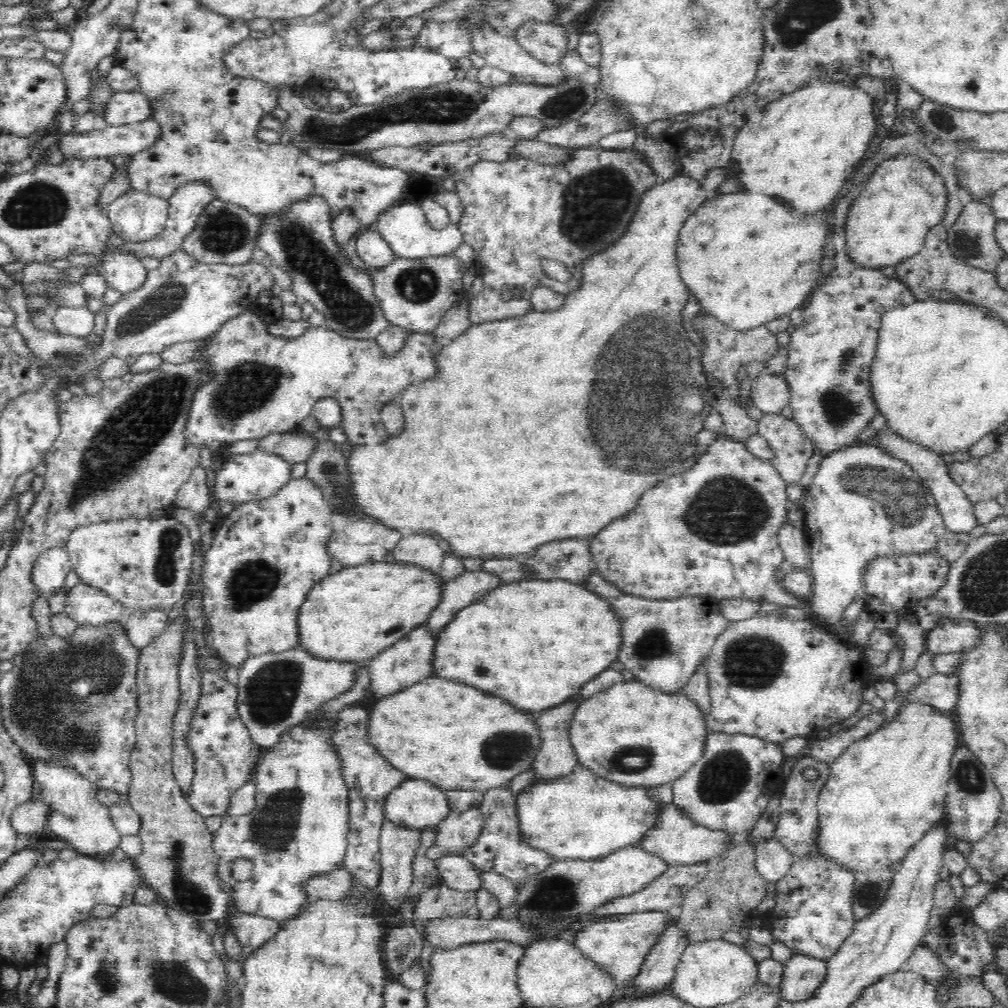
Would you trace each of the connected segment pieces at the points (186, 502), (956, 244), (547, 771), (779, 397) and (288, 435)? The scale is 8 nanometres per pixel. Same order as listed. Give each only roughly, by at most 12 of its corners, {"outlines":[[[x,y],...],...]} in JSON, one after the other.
{"outlines":[[[200,461],[178,489],[173,505],[203,514],[210,498]],[[979,200],[947,228],[948,249],[972,268],[995,271],[1005,253],[997,218]],[[576,703],[537,714],[543,748],[535,782],[565,778],[579,763],[569,738]],[[764,368],[754,378],[750,403],[766,413],[789,405],[788,383]],[[282,432],[257,450],[287,466],[304,464],[317,444],[310,432]]]}

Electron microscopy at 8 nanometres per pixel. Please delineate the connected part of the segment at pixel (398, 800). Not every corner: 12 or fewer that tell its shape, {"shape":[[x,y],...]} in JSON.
{"shape":[[409,779],[384,802],[385,818],[413,831],[450,811],[446,791]]}

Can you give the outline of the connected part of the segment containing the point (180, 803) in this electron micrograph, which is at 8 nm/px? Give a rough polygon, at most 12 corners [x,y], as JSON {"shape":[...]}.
{"shape":[[186,612],[141,649],[126,800],[142,884],[180,914],[235,912],[213,833],[172,773]]}

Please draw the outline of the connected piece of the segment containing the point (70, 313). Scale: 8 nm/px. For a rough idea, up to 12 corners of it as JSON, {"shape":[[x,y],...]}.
{"shape":[[61,307],[52,317],[59,334],[93,337],[88,308]]}

